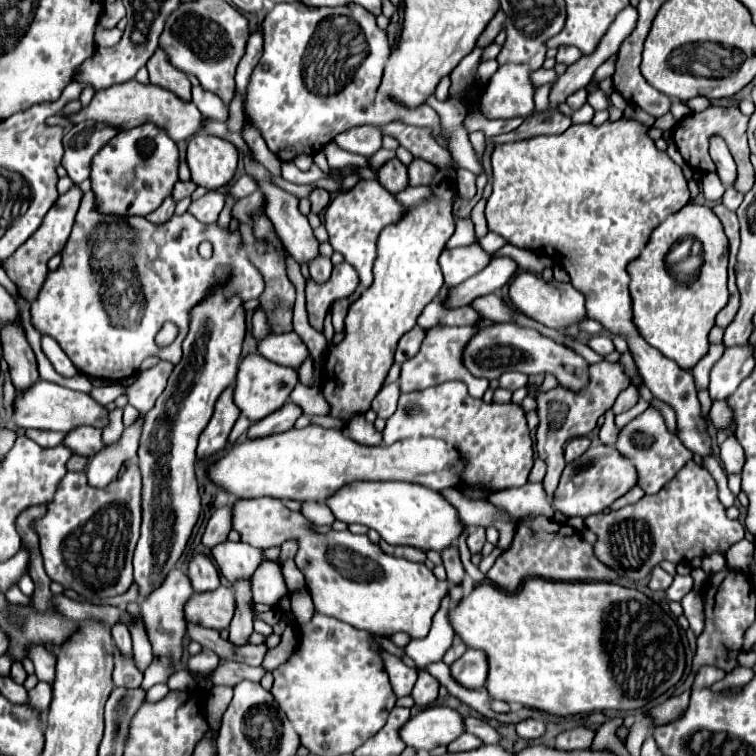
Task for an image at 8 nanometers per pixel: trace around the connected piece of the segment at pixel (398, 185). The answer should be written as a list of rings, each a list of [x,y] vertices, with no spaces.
[[[391,159],[379,169],[377,179],[389,193],[399,193],[407,187],[407,167],[399,159]]]

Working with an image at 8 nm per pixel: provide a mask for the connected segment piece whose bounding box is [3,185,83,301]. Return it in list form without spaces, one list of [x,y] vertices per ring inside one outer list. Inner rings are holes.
[[[73,185],[65,195],[61,195],[55,205],[51,207],[51,211],[47,213],[47,217],[43,219],[43,225],[35,231],[35,237],[31,237],[31,241],[27,241],[27,245],[23,245],[23,249],[19,249],[19,253],[15,253],[15,257],[9,257],[7,261],[3,261],[3,269],[9,275],[9,279],[17,285],[19,295],[25,297],[27,301],[33,301],[47,277],[47,261],[55,255],[61,253],[61,249],[65,247],[69,235],[71,235],[71,227],[79,209],[79,201],[81,201],[83,193],[77,185]]]

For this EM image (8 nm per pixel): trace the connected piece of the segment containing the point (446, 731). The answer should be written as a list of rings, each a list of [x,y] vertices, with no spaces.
[[[429,707],[419,711],[399,729],[399,737],[417,753],[429,753],[439,745],[449,745],[463,733],[463,717],[449,707]]]

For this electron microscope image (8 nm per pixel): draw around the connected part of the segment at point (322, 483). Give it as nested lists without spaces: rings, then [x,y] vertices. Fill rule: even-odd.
[[[309,425],[305,429],[289,429],[285,433],[245,439],[233,445],[229,453],[225,453],[219,461],[207,467],[207,477],[213,485],[227,491],[235,499],[275,497],[275,499],[295,499],[295,501],[325,501],[331,493],[335,493],[335,489],[351,481],[409,481],[409,483],[419,483],[429,489],[441,491],[445,487],[459,485],[459,475],[457,475],[459,469],[463,469],[463,461],[459,461],[459,453],[455,453],[451,445],[439,439],[433,439],[433,437],[403,439],[393,445],[365,447],[365,445],[351,441],[351,437],[347,437],[343,431]]]

